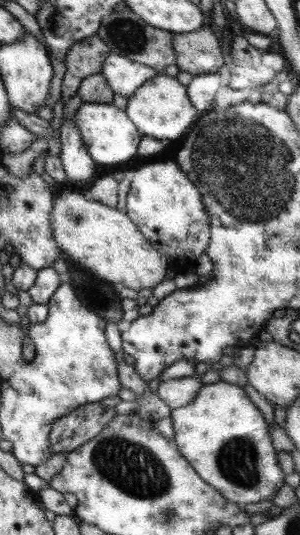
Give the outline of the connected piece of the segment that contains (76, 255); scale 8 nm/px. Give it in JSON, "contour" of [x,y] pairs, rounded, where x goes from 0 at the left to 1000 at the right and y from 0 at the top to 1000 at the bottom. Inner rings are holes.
{"contour":[[[217,355],[180,372],[167,426],[223,488],[257,490],[313,516],[377,533],[403,531],[453,546],[510,542],[550,523],[563,507],[560,484],[503,462],[420,398],[290,374],[280,357]]]}

